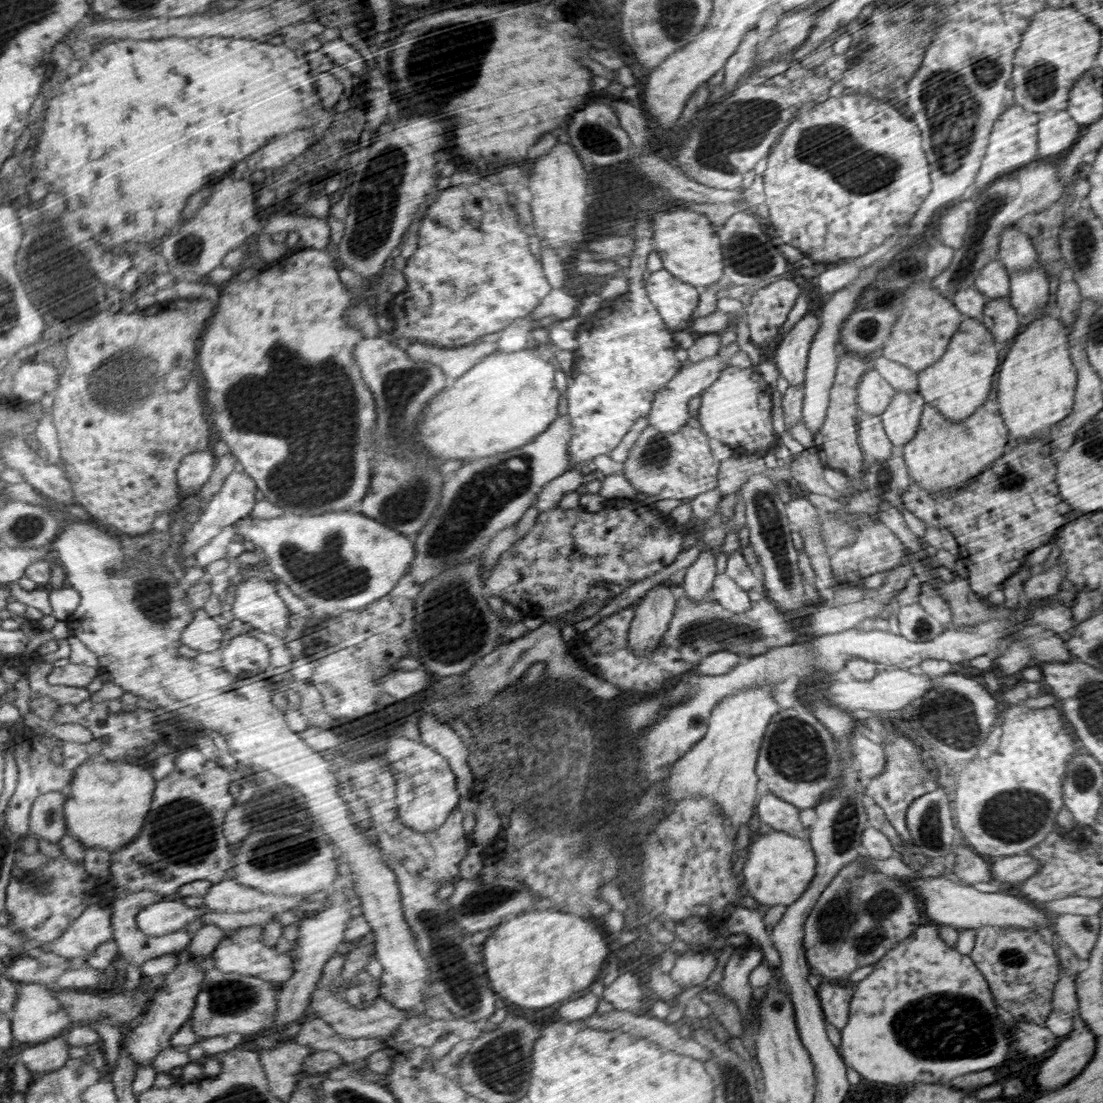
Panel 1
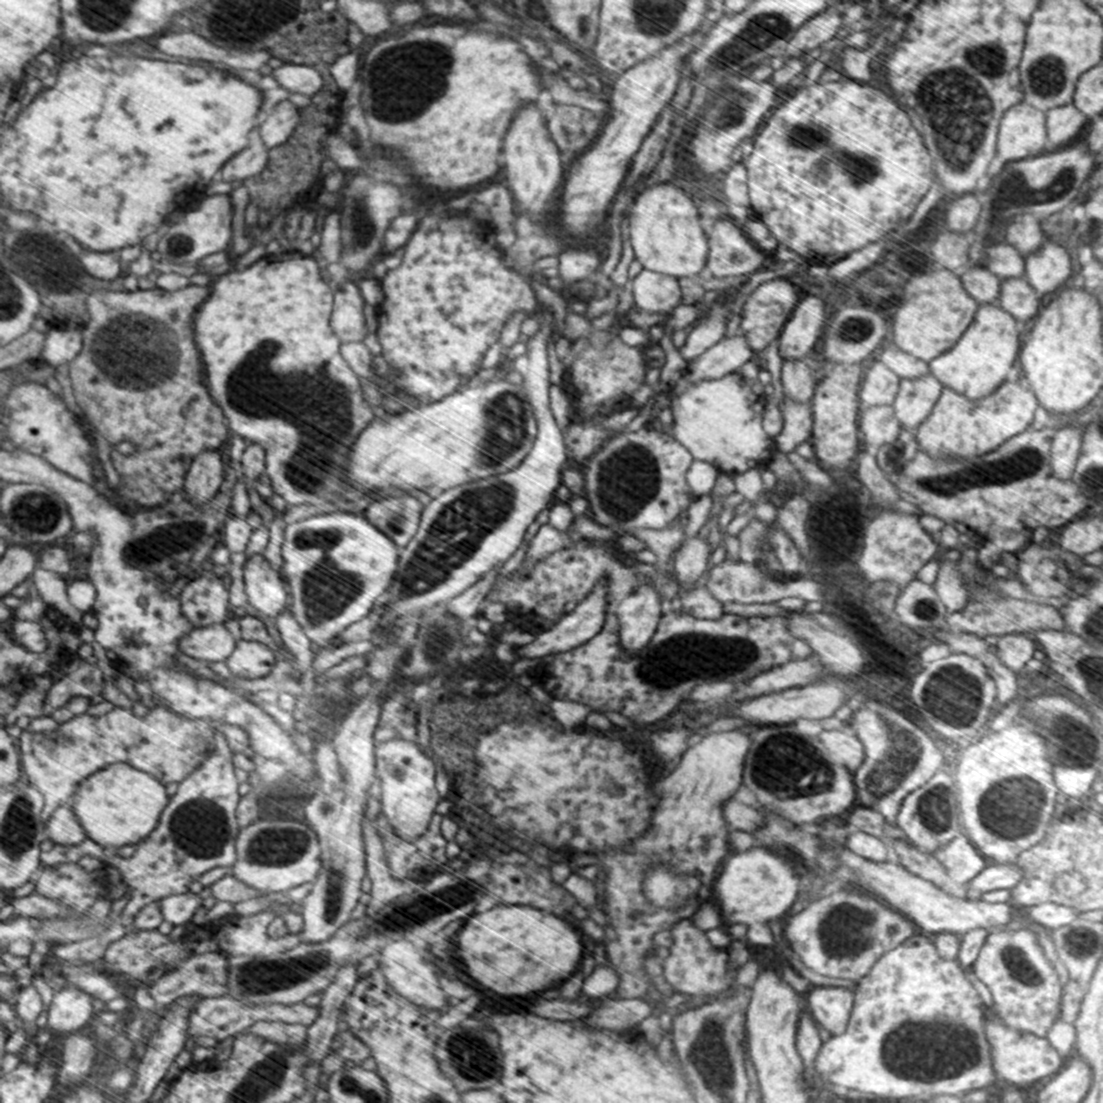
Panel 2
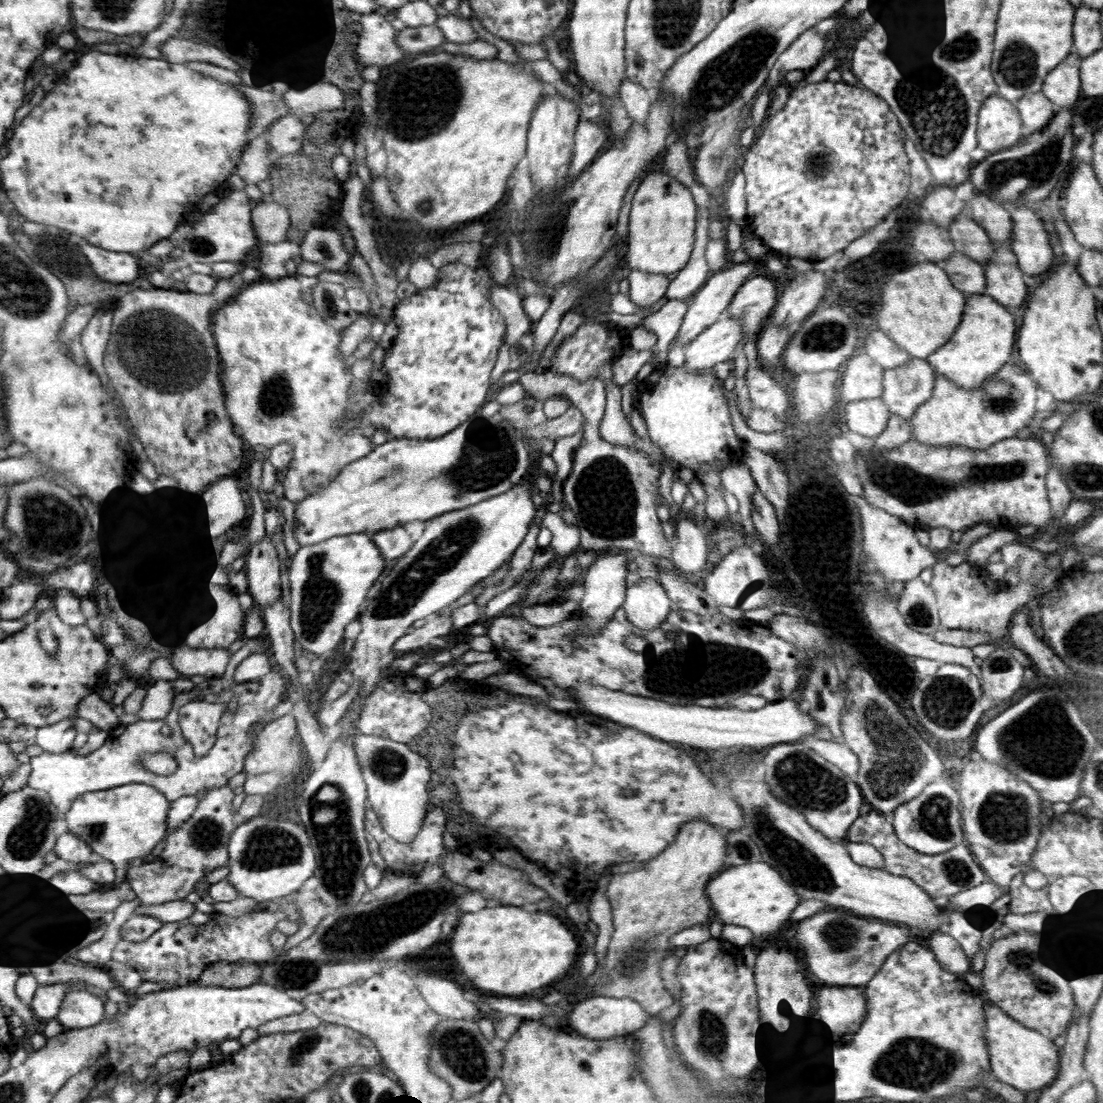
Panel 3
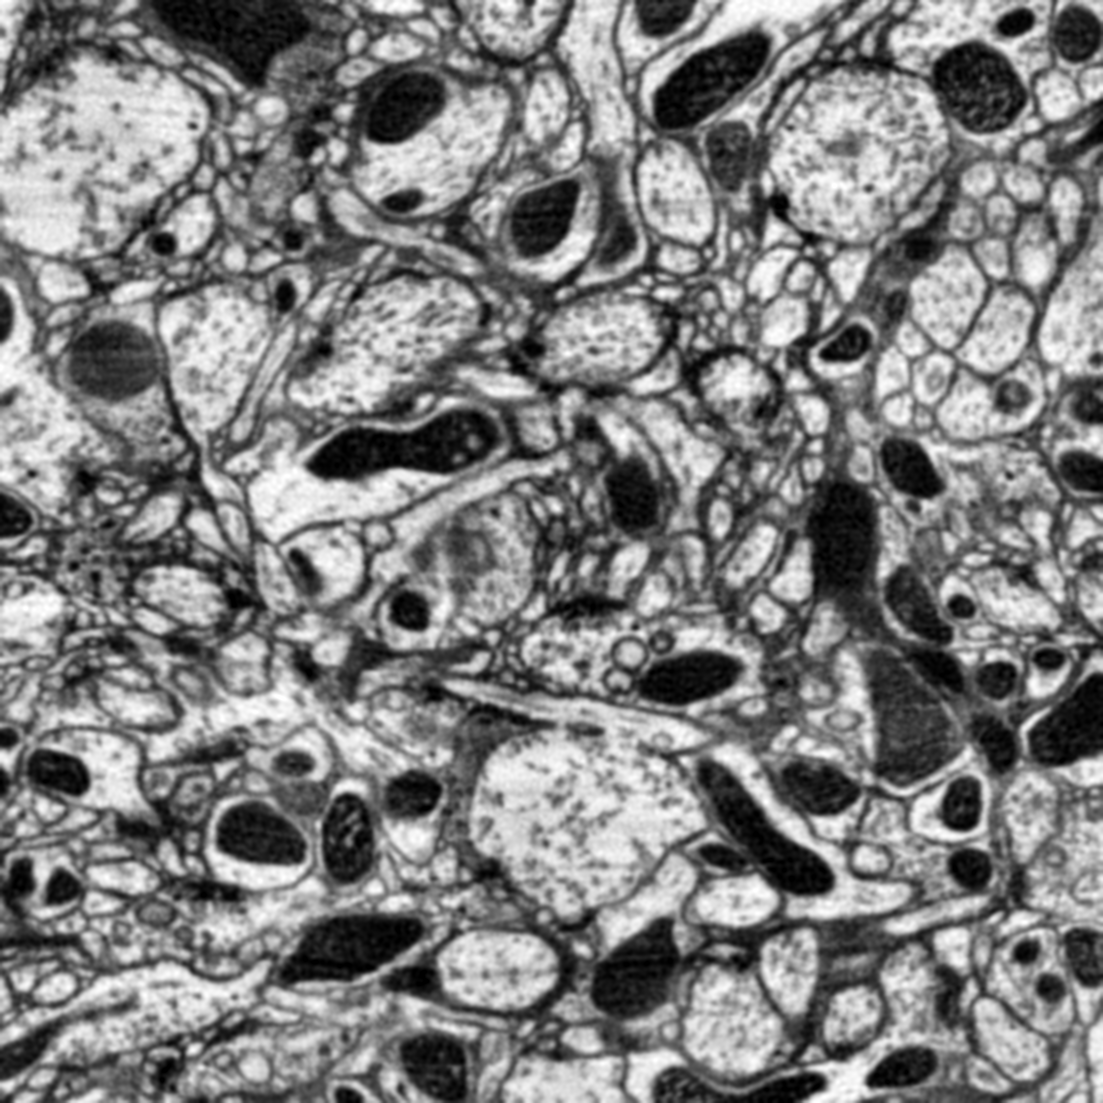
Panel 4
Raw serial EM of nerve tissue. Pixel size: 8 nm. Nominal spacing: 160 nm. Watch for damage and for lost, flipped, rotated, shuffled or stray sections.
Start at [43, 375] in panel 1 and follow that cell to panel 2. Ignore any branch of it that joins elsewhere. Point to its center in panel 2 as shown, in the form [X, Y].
[60, 347]

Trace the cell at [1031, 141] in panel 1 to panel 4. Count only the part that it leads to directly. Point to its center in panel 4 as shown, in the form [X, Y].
[1058, 97]

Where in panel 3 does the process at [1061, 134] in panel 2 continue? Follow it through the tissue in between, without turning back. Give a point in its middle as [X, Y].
[1036, 111]

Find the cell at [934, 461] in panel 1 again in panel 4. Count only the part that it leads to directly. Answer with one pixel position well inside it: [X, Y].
[975, 409]

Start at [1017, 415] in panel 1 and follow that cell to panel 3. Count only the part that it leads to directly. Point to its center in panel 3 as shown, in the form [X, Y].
[1061, 344]

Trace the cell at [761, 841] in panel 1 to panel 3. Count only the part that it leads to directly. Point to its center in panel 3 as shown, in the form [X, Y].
[753, 895]

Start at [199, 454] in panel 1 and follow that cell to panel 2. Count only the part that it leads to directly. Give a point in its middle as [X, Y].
[205, 481]

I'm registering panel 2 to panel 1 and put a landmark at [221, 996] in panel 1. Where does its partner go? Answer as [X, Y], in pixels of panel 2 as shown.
[238, 977]

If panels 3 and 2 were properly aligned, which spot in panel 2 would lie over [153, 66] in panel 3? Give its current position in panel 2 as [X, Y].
[141, 68]

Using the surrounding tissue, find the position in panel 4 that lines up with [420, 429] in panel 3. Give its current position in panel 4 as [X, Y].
[380, 399]

